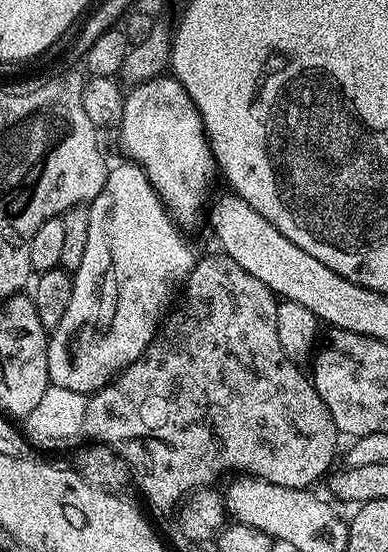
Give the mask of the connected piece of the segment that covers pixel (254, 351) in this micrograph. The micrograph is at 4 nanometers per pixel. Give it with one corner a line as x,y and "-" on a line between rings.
225,254
217,255
206,256
203,260
201,257
195,263
190,277
181,289
176,307
163,319
160,325
160,334
155,336
153,342
148,345
146,353
136,362
129,364
127,368
123,368
109,384
99,388
86,401
82,432
90,435
94,439
91,441
97,442
99,445
113,446
114,452
118,456
123,456
130,463
133,483
136,488
138,484
139,490
146,495
147,502
158,512
171,511
170,513
173,513
195,488
217,485
217,480
225,472
259,476
261,480
267,480
276,486
306,490
314,486
310,484
316,483
322,475
325,477
335,467
335,465
333,466
334,455
338,452
340,433
332,422
332,414
328,414
328,406
324,406
320,394
314,389
311,377
307,373
305,376
298,369
301,367
295,361
290,360
288,354
284,354
284,350
280,346
280,334
276,330
278,300
274,292
268,290
268,286
264,286
264,282
260,282
260,278
252,278
252,274
248,274
248,270
244,270
244,266
232,262
232,258
228,258

